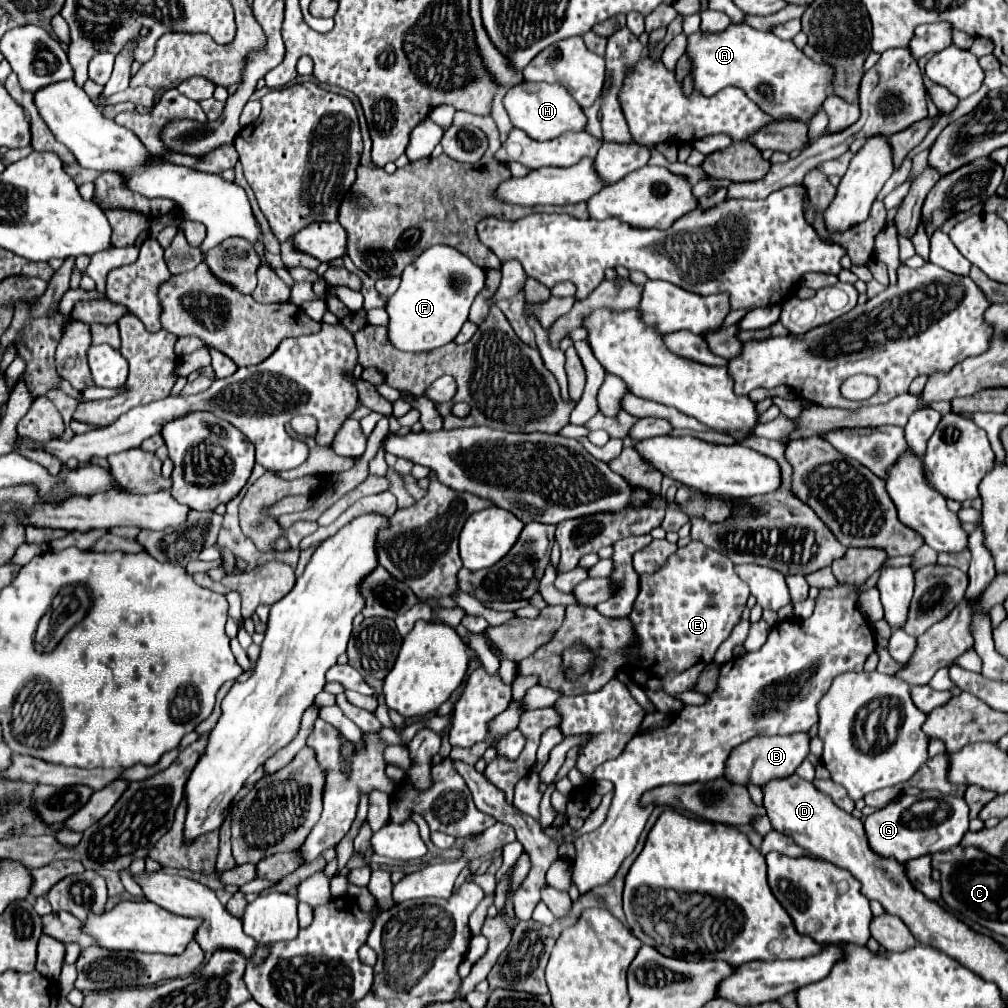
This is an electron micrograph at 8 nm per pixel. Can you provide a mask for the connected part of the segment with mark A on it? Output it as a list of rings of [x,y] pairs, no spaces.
[[[730,24],[722,32],[698,30],[694,34],[688,34],[686,56],[690,60],[690,78],[692,78],[696,92],[714,96],[718,90],[722,90],[726,86],[738,86],[746,92],[746,96],[752,102],[756,102],[764,112],[768,112],[776,118],[794,116],[800,122],[808,122],[814,116],[814,112],[822,106],[826,96],[830,94],[832,66],[816,64],[802,50],[798,50],[792,42],[784,42],[784,40],[776,38],[776,34],[756,30],[748,24]]]

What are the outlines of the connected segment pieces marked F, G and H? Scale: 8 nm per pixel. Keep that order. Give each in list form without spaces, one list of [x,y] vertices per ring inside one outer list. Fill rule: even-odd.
[[[432,246],[424,250],[402,272],[402,282],[396,294],[388,300],[390,316],[388,340],[406,352],[428,352],[454,340],[462,324],[468,320],[468,310],[476,294],[484,288],[486,274],[470,258],[452,246]]]
[[[922,792],[918,796],[898,796],[888,806],[876,810],[864,820],[868,842],[880,856],[894,856],[898,862],[908,862],[908,858],[918,858],[924,854],[944,852],[960,844],[964,832],[968,830],[968,806],[964,798],[940,796],[938,792]],[[928,816],[930,826],[922,828],[920,820]]]
[[[522,82],[512,86],[504,96],[504,108],[508,110],[512,124],[538,142],[558,138],[564,132],[584,130],[588,122],[586,114],[564,86],[546,84],[546,82]]]

